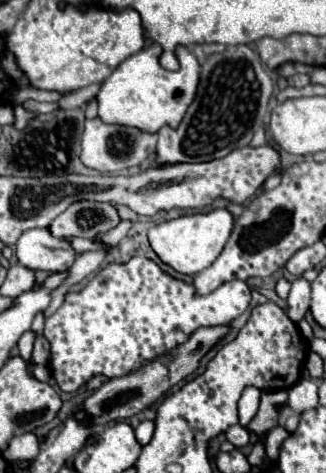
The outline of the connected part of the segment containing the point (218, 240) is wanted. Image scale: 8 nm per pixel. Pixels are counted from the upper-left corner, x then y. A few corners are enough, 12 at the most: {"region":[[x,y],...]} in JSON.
{"region":[[229,209],[151,227],[163,263],[195,275],[219,257],[233,229]]}

